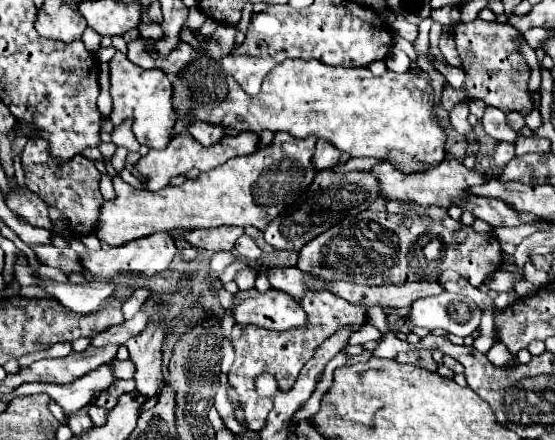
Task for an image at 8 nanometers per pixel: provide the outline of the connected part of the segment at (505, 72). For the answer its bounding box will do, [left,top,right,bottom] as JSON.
[442,18,532,114]

